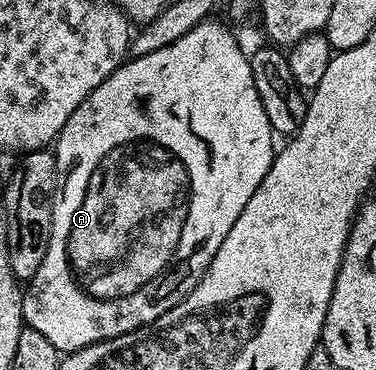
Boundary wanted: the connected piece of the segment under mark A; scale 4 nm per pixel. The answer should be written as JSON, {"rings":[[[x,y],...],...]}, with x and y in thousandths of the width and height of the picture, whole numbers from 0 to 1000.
{"rings":[[[569,49],[524,65],[500,81],[500,92],[489,92],[489,103],[468,103],[457,124],[436,124],[436,135],[404,135],[404,146],[356,151],[327,168],[290,211],[266,222],[255,243],[245,243],[245,254],[234,254],[234,265],[223,265],[223,276],[213,276],[213,286],[202,286],[191,319],[181,319],[141,392],[149,516],[133,554],[138,611],[117,708],[106,708],[106,730],[96,730],[59,795],[66,884],[117,903],[157,957],[184,957],[223,935],[364,897],[428,868],[537,754],[574,676],[585,676],[585,654],[596,654],[596,643],[606,643],[606,622],[628,611],[638,568],[660,557],[660,535],[670,535],[670,524],[681,524],[681,503],[702,492],[702,470],[713,470],[734,419],[729,376],[729,343],[713,330],[713,308],[702,308],[691,254],[676,230],[665,151],[633,122],[630,103],[596,68],[577,65]]]}

